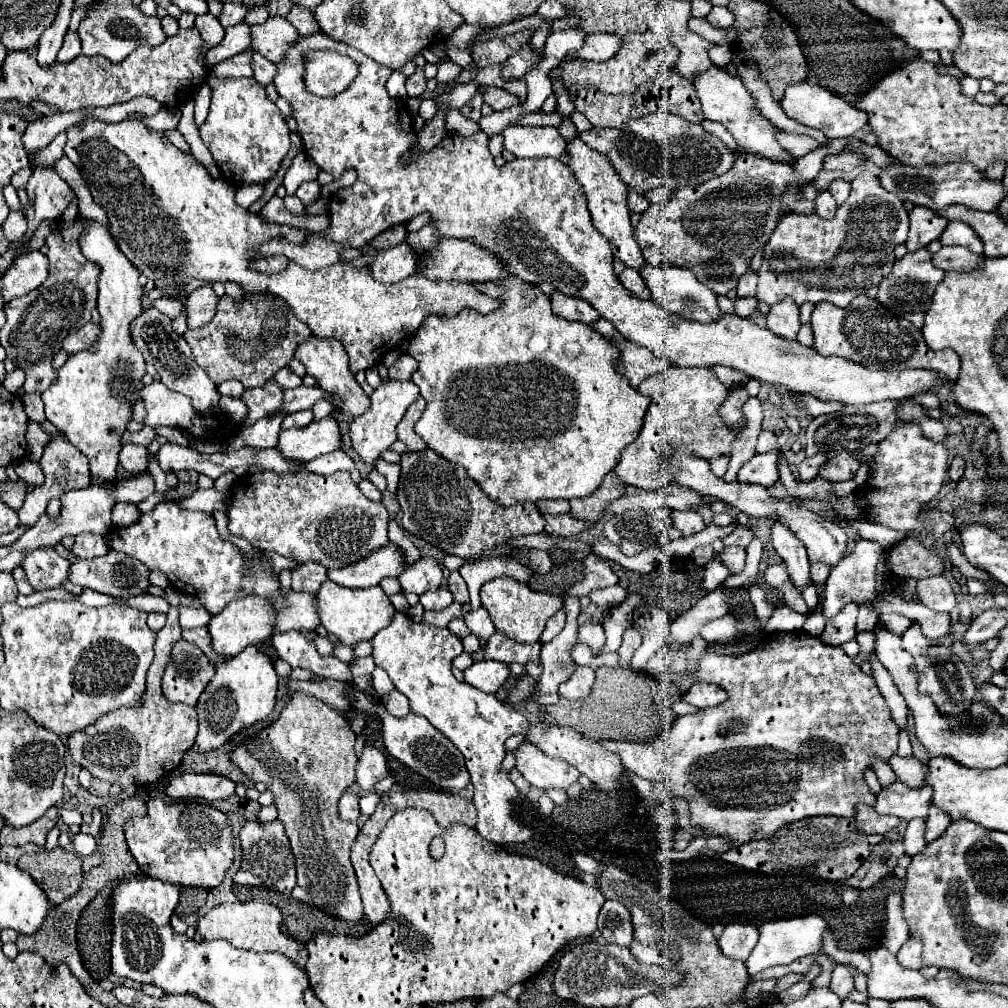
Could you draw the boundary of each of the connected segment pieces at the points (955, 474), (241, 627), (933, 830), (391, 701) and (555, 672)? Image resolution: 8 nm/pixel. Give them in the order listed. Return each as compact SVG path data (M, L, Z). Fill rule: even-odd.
M955 457L955 459L949 463L947 475L949 475L953 481L959 481L959 479L963 477L963 471L965 471L965 461L963 461L963 457Z
M243 597L243 599L231 601L219 615L213 615L207 627L209 627L213 651L221 657L235 657L247 645L255 645L271 637L273 615L269 613L269 605L265 605L265 601L257 601L257 597Z
M931 803L931 805L929 805L929 817L927 817L927 833L925 833L927 843L931 843L931 841L935 841L937 837L941 837L941 833L949 827L949 823L951 823L951 819L949 819L939 807L935 807L935 805Z
M393 689L393 691L387 693L387 695L383 695L381 701L383 701L385 709L387 709L391 715L395 715L395 717L405 717L405 715L409 713L407 697L405 697L403 693L399 693L397 689Z
M571 599L567 603L567 625L552 641L544 643L540 651L543 675L537 681L539 693L557 693L559 685L571 679L575 673L575 661L571 657L573 645L577 645L577 617L579 617L579 601Z

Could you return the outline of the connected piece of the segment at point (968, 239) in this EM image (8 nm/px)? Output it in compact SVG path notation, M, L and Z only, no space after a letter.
M949 221L943 233L943 245L961 245L977 255L983 255L983 243L979 235L963 221Z

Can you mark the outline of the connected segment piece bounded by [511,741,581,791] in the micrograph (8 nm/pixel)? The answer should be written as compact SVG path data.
M527 741L511 753L515 755L515 769L523 775L523 779L543 791L553 787L567 789L581 775L577 769L573 769L573 765L567 765L567 761L549 757Z

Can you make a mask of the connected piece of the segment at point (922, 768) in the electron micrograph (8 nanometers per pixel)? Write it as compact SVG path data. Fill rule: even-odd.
M895 755L895 757L891 757L889 765L891 765L891 769L895 771L897 779L899 779L901 783L905 783L907 787L919 789L919 787L925 785L925 775L929 773L929 771L927 771L927 765L919 763L915 757L903 759L903 757Z

